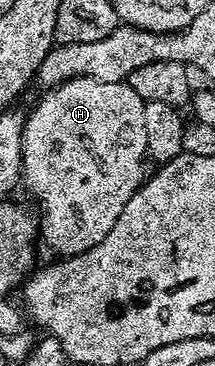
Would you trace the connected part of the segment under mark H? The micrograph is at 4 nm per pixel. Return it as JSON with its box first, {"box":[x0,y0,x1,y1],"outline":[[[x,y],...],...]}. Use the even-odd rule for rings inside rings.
{"box":[21,78,147,256],"outline":[[[72,78],[59,85],[46,89],[45,95],[37,102],[37,107],[33,111],[28,111],[25,119],[25,131],[23,132],[23,148],[21,149],[21,169],[23,171],[24,185],[29,185],[31,193],[37,197],[37,202],[41,205],[43,222],[43,242],[53,250],[58,250],[58,255],[68,256],[71,254],[82,254],[95,244],[99,244],[115,228],[123,208],[127,208],[127,200],[135,196],[135,192],[143,185],[143,179],[146,177],[145,162],[147,163],[147,127],[143,121],[143,108],[145,99],[140,98],[129,86],[128,81],[124,82],[104,82],[98,78]]]}

